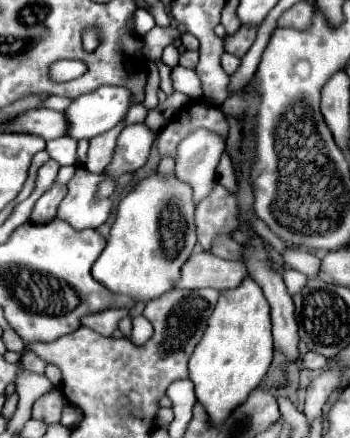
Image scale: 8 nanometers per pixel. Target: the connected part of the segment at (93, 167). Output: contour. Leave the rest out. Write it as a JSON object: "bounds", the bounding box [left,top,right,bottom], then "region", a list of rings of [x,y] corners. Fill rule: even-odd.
{"bounds":[85,121,125,173],"region":[[[121,121],[117,127],[107,131],[105,135],[99,135],[97,139],[89,141],[89,159],[85,163],[85,169],[91,173],[103,173],[111,165],[111,157],[117,145],[117,137],[121,129],[125,127],[125,121]]]}

